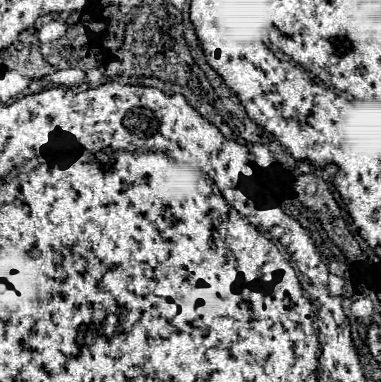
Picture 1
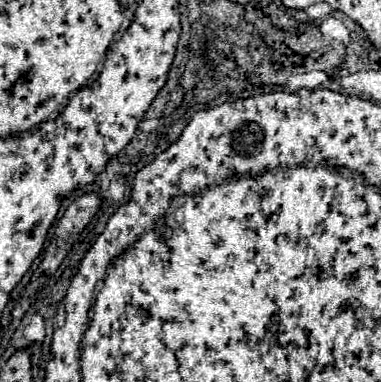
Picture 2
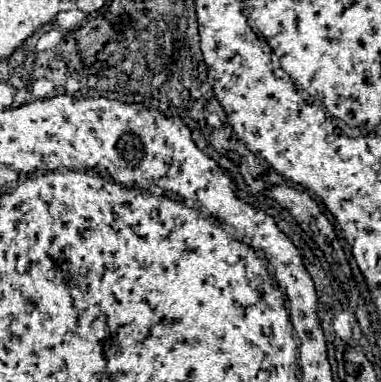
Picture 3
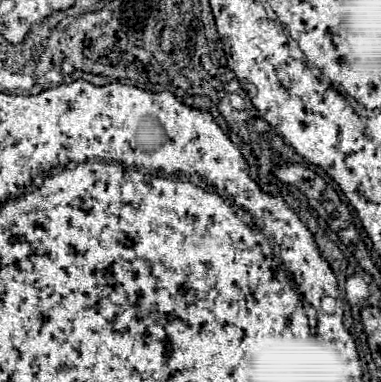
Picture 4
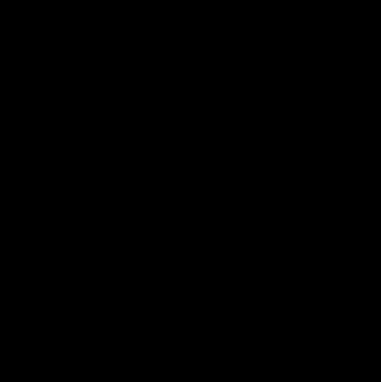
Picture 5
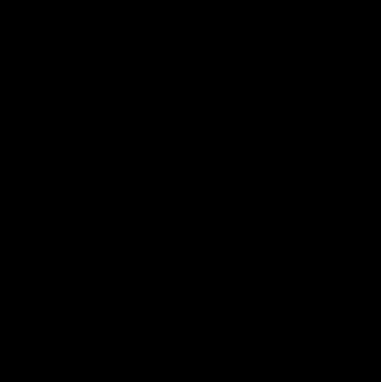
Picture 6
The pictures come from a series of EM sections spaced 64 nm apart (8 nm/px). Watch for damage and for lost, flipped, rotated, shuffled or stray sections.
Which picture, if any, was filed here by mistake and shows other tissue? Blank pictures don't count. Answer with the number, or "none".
none

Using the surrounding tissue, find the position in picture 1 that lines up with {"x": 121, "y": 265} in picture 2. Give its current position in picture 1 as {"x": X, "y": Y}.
{"x": 266, "y": 251}

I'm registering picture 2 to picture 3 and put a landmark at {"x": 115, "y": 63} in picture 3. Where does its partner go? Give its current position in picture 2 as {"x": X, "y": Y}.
{"x": 268, "y": 64}

